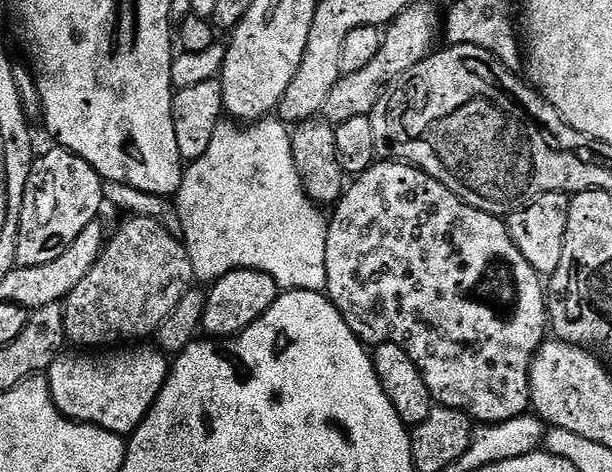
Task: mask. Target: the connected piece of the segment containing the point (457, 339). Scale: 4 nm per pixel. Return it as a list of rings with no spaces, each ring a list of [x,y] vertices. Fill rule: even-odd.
[[[376,161],[364,175],[358,176],[352,183],[355,184],[352,187],[350,184],[339,198],[339,202],[334,204],[332,211],[335,212],[329,215],[329,222],[326,224],[325,241],[325,294],[341,313],[351,332],[364,345],[395,343],[405,349],[405,353],[425,381],[432,400],[449,409],[457,409],[476,424],[504,423],[519,415],[528,414],[531,407],[531,360],[535,358],[536,351],[543,346],[549,331],[547,300],[539,272],[534,271],[529,261],[525,261],[525,257],[521,257],[521,253],[513,245],[506,222],[488,211],[469,205],[464,199],[457,198],[449,188],[441,185],[441,181],[429,177],[421,168],[412,167],[410,163]],[[379,195],[384,195],[387,199],[399,195],[399,215],[379,215]]]

